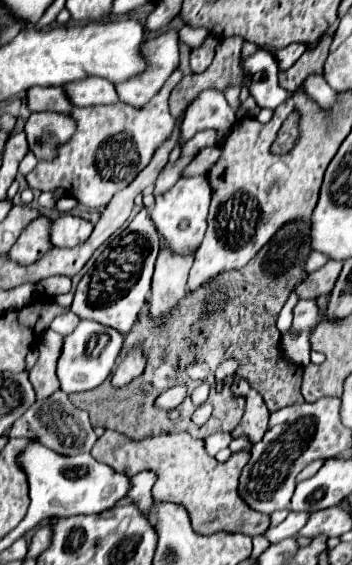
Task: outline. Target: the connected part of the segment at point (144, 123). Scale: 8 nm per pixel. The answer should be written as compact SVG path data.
M177 68L164 82L162 90L148 102L148 106L142 108L134 108L130 104L124 102L116 102L116 104L108 104L108 106L88 106L88 108L74 108L70 110L70 118L74 118L78 122L78 130L74 132L74 138L70 138L70 142L66 142L66 146L58 148L58 154L52 162L38 162L34 166L32 172L26 174L26 182L32 190L56 190L62 188L64 192L68 190L68 194L72 198L76 198L78 202L82 202L88 208L100 208L106 206L110 202L110 198L120 192L122 188L126 188L136 174L146 168L146 164L150 162L152 154L156 152L156 148L172 134L174 130L174 118L168 112L168 96L172 89L180 82L183 73Z

